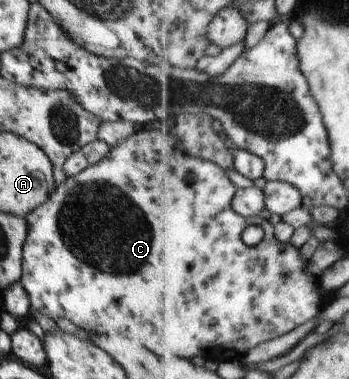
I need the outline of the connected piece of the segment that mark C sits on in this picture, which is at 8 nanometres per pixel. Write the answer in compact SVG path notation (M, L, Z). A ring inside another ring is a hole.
M157 125L140 128L131 137L112 147L101 161L90 165L76 176L67 177L63 184L56 186L43 205L26 215L28 234L22 247L20 282L29 294L30 316L34 317L34 311L41 311L55 323L58 317L66 317L89 335L95 332L107 335L111 341L121 337L129 343L143 343L147 349L162 356L173 354L189 359L203 357L203 361L217 359L218 362L241 360L261 343L287 335L295 331L299 325L313 321L313 317L321 313L319 275L309 271L308 261L300 248L292 241L284 243L276 236L276 225L271 221L261 216L247 217L237 213L234 201L238 191L224 167L217 162L187 153L185 142L175 136L171 129L164 132ZM249 225L260 225L265 231L263 241L256 246L249 246L243 241L243 233Z

